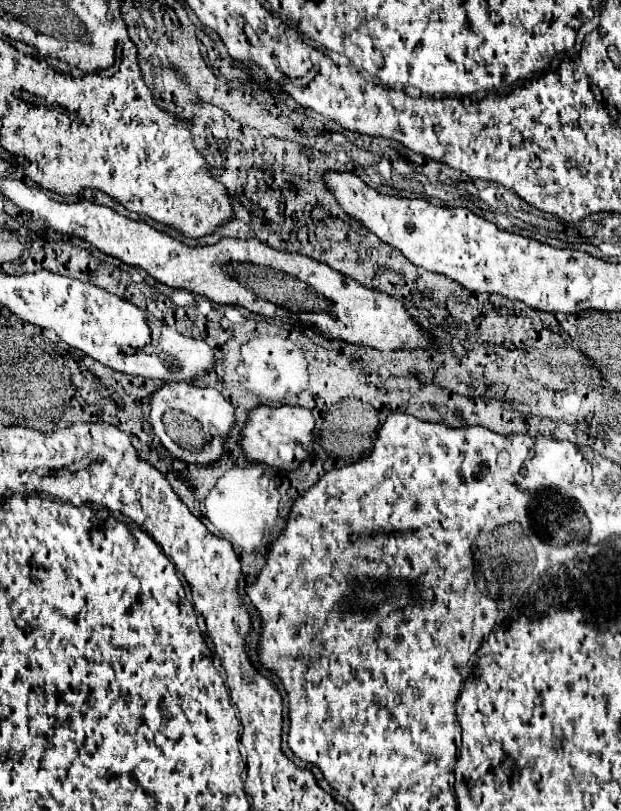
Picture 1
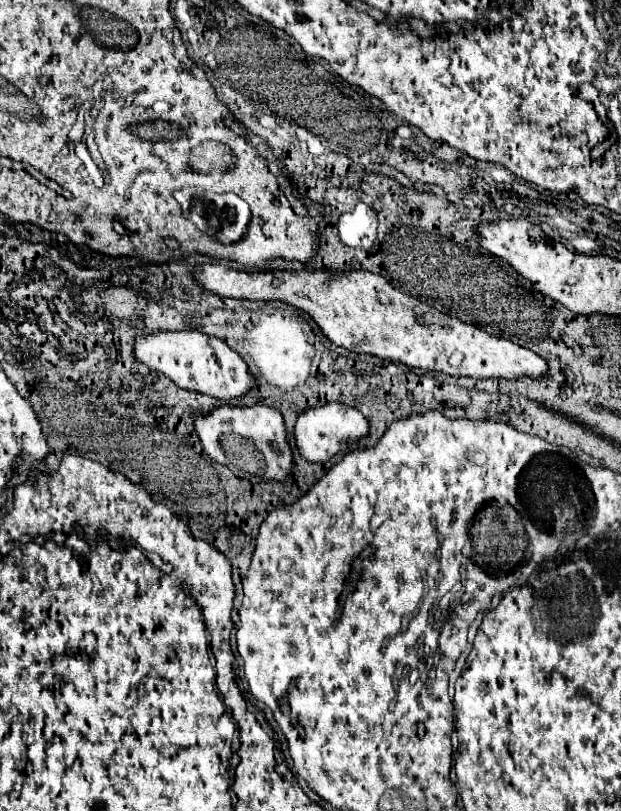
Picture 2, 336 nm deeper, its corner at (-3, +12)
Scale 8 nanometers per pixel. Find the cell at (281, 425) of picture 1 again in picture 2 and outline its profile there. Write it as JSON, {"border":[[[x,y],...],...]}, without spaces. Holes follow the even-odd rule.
{"border":[[[326,404],[320,408],[310,408],[298,416],[294,434],[296,434],[296,446],[300,454],[308,462],[328,462],[338,452],[346,450],[346,446],[354,440],[362,440],[368,436],[370,426],[368,420],[352,406],[346,404]]]}

